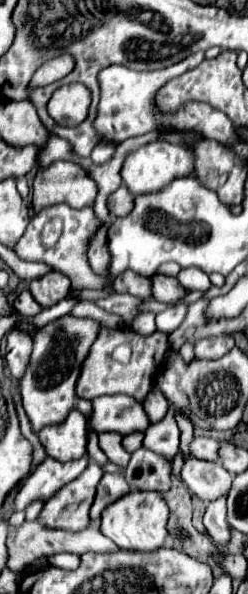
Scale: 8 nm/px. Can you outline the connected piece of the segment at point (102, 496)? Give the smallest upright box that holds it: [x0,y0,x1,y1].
[90,474,130,526]

